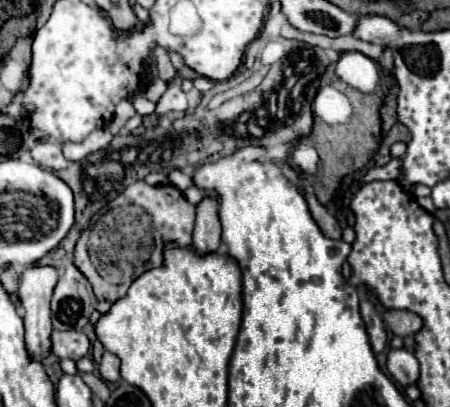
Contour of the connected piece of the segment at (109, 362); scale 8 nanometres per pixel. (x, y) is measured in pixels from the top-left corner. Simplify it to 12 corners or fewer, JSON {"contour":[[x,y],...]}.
{"contour":[[104,351],[98,365],[104,381],[120,379],[120,359]]}

